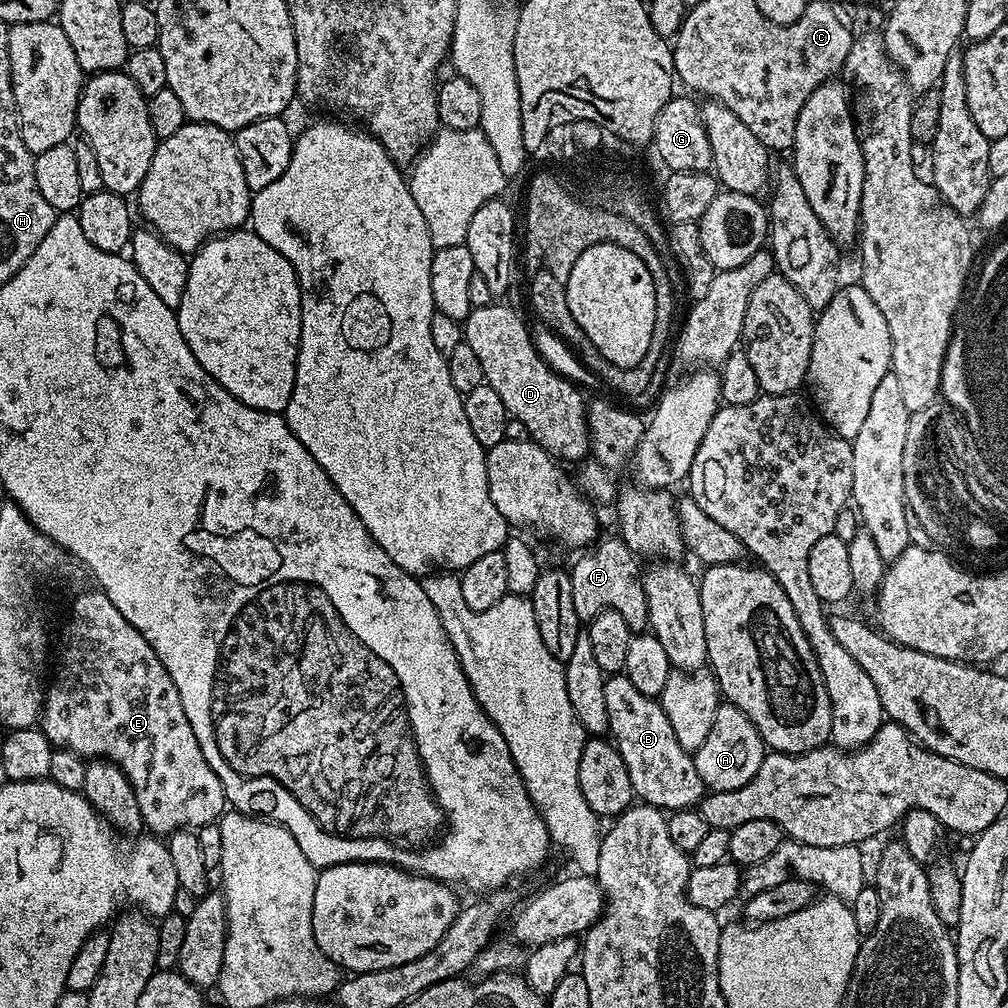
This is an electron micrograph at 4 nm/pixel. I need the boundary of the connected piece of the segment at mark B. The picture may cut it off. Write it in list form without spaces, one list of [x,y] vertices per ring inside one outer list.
[[[623,674],[609,675],[604,685],[608,732],[618,754],[622,754],[622,762],[626,762],[633,797],[661,810],[699,805],[706,789],[702,778],[698,778],[698,766],[692,761],[693,753],[682,750],[659,699],[642,694],[642,690],[638,690]]]

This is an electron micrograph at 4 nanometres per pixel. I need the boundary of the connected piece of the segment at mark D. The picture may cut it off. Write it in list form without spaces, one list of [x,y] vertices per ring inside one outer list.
[[[493,302],[473,308],[467,320],[463,321],[464,343],[474,350],[478,362],[482,362],[482,374],[484,383],[489,384],[498,398],[502,398],[502,406],[506,406],[509,417],[523,422],[526,426],[530,439],[538,446],[542,446],[557,461],[580,460],[590,452],[592,434],[588,431],[588,410],[586,399],[568,380],[563,380],[554,369],[548,368],[548,364],[536,353],[532,345],[532,336],[524,325],[524,320],[512,308],[500,304],[504,302]]]

